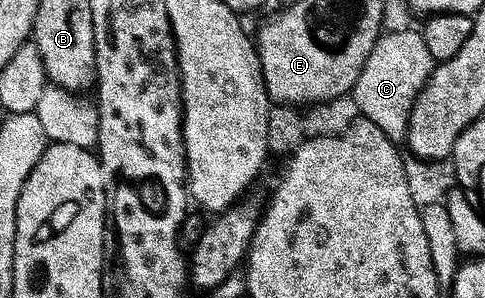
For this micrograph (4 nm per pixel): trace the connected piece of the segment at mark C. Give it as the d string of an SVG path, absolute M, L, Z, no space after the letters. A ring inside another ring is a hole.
M384 32L351 93L352 98L355 97L358 114L377 125L393 143L399 145L406 142L410 113L413 112L414 103L429 77L433 75L435 67L431 51L427 49L424 32ZM420 67L423 67L423 73Z

